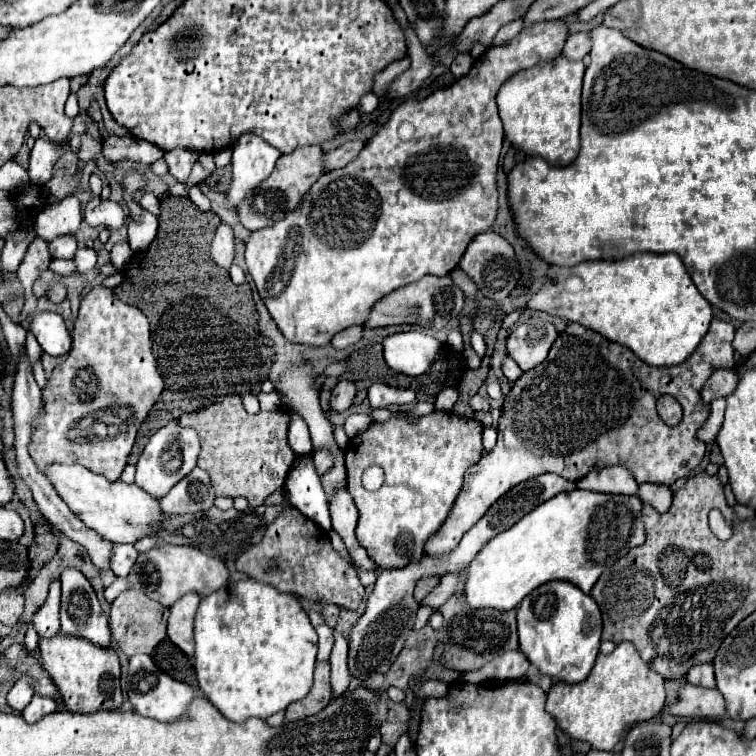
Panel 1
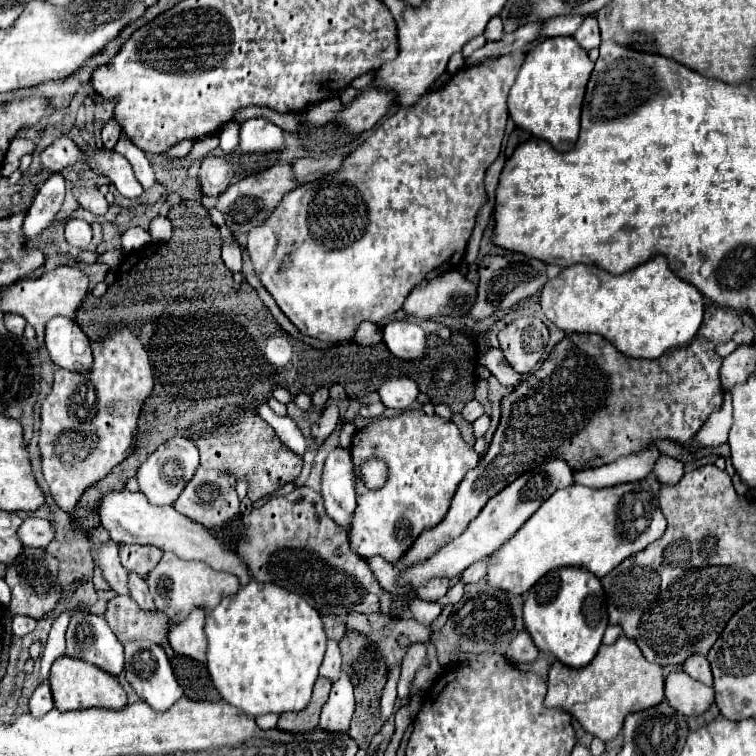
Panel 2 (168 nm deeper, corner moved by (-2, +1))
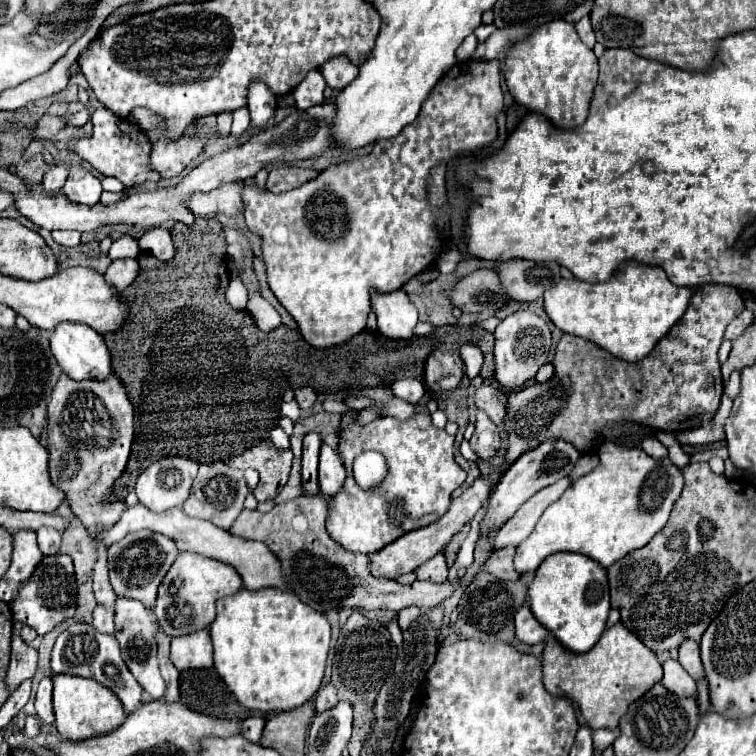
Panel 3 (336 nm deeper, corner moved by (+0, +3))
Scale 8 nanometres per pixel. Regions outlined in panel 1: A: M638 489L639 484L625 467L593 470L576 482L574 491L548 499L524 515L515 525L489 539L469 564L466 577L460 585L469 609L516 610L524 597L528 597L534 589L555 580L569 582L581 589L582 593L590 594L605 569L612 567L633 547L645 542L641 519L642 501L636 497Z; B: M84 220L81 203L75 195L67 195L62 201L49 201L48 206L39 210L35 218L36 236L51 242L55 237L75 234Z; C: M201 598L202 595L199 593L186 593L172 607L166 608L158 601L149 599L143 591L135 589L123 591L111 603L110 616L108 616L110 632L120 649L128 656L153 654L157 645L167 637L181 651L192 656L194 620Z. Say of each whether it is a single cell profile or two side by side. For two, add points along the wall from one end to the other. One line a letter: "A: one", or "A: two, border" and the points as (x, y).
A: two, border (576, 488), (611, 494), (635, 495)
B: one
C: two, border (168, 608), (165, 633), (167, 636)

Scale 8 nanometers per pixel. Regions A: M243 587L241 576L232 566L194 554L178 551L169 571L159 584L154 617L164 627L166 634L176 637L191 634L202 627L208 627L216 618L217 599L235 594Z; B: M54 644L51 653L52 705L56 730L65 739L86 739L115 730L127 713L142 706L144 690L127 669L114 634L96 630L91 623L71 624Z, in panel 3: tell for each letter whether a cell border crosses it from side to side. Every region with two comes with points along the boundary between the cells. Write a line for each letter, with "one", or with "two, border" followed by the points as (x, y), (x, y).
A: one
B: two, border (53, 675), (55, 673), (73, 673), (94, 678), (118, 697), (121, 705), (127, 712)

